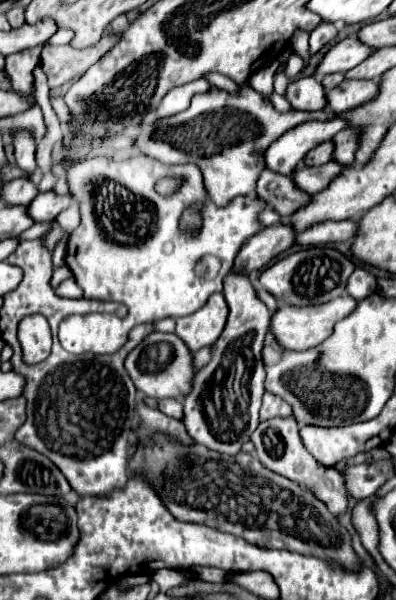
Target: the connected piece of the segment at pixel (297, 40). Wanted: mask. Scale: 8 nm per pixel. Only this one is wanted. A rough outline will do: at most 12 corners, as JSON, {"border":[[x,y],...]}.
{"border":[[298,29],[292,35],[294,51],[308,61],[308,31]]}

